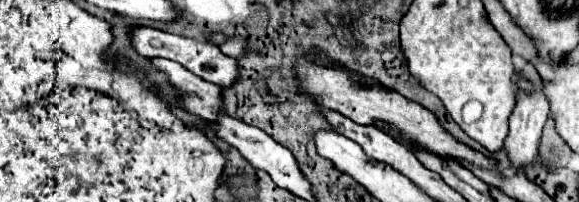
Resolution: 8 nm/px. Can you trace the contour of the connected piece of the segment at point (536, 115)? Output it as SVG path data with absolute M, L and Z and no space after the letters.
M527 64L525 70L521 70L521 74L523 74L523 78L527 78L533 84L535 94L523 94L517 90L517 106L509 118L509 136L503 144L503 150L507 152L511 164L517 172L521 172L525 166L531 166L537 160L541 132L543 132L543 126L547 122L547 114L549 114L549 102L547 102L547 98L543 98L545 96L543 94L543 80L539 78L533 64Z

